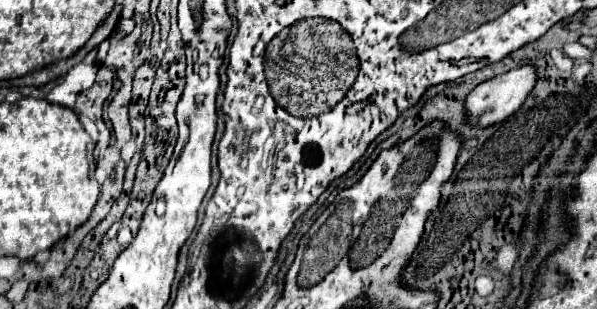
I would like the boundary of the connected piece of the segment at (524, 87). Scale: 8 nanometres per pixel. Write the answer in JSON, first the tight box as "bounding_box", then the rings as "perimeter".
{"bounding_box":[466,64,538,128],"perimeter":[[[526,64],[526,66],[520,66],[516,70],[510,70],[510,72],[504,72],[504,74],[498,74],[482,84],[478,84],[470,96],[466,98],[466,112],[470,114],[470,122],[476,122],[478,126],[486,128],[486,126],[492,126],[508,116],[512,116],[526,100],[526,96],[532,92],[534,84],[538,80],[538,70],[536,66],[532,64]]]}

